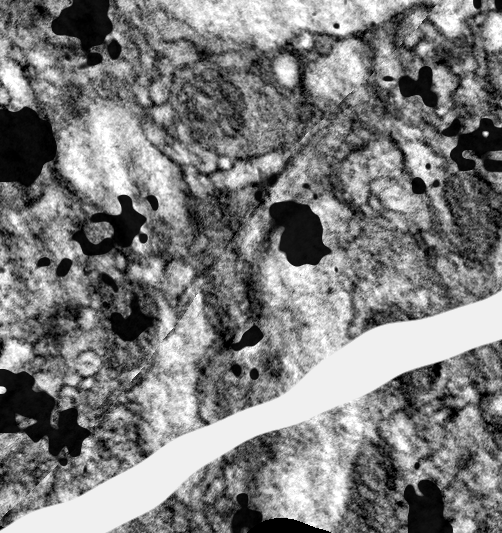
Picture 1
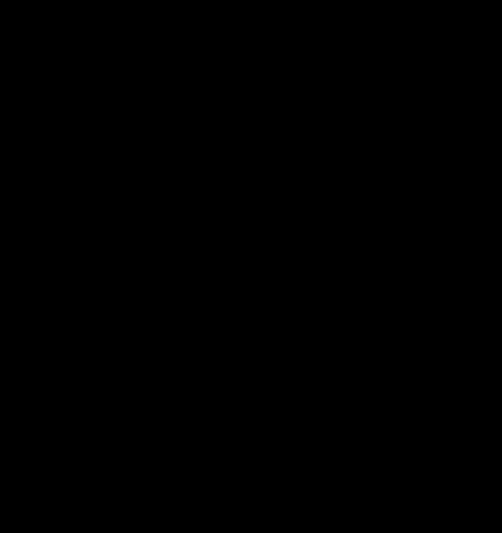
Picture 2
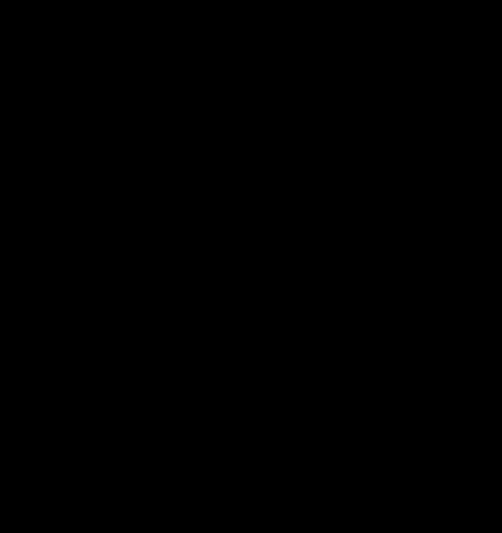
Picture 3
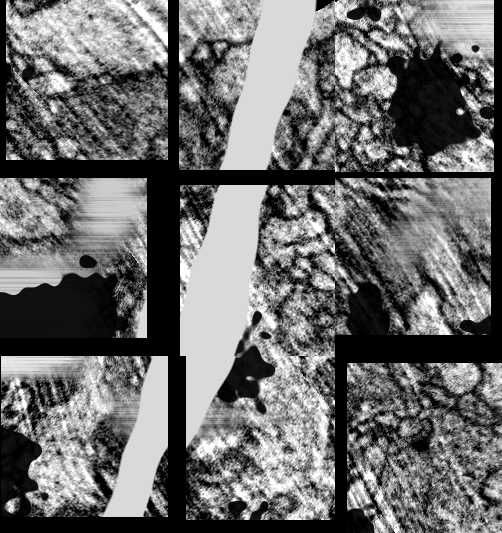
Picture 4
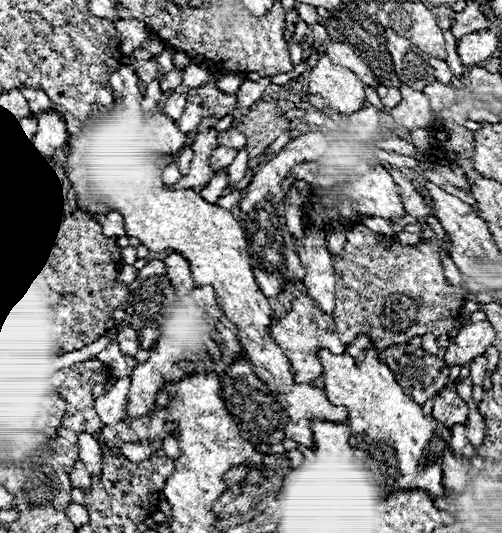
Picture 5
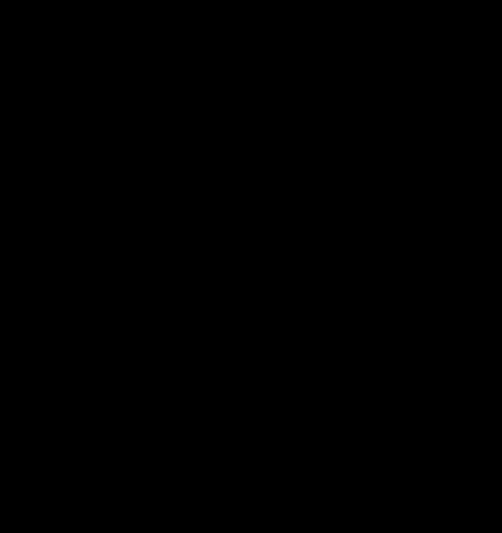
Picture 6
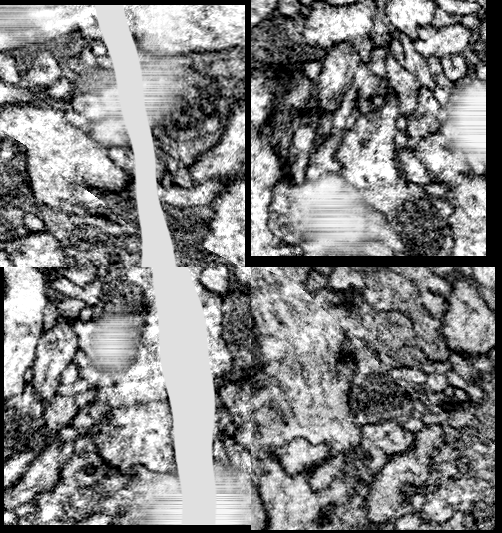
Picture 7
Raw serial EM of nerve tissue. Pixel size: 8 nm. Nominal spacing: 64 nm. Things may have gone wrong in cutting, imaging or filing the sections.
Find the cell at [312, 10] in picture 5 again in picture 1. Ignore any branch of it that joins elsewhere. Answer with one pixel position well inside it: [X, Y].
[306, 42]

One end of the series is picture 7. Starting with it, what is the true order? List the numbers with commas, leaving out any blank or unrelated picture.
7, 4, 1, 5

